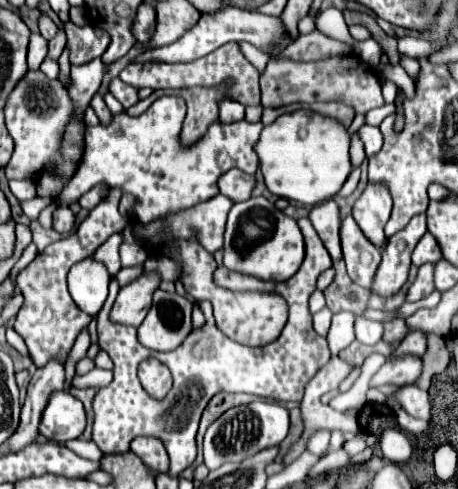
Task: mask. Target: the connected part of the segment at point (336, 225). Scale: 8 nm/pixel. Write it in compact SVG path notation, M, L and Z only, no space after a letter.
M334 200L316 204L310 210L310 220L312 220L318 236L322 238L326 250L330 252L332 260L340 260L342 258L342 250L340 250L340 214L338 214L338 204Z

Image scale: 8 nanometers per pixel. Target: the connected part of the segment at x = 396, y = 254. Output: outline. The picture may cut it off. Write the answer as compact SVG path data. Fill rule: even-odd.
M420 214L414 216L404 230L388 238L388 250L384 250L382 262L370 286L372 294L390 298L404 286L410 270L410 254L424 234L426 234L426 216Z

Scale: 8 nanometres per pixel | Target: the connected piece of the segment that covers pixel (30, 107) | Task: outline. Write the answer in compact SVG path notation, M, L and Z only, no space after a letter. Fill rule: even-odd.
M28 70L24 78L18 80L4 106L6 128L14 140L14 154L6 164L8 180L34 180L38 182L46 172L50 172L56 162L62 160L60 142L70 118L74 116L74 104L68 90L60 80L50 80L40 70Z

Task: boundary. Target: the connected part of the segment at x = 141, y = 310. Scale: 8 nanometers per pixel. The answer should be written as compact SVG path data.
M156 272L140 274L138 280L124 286L110 310L110 320L122 326L138 328L148 314L152 304L152 294L160 286L160 276Z

